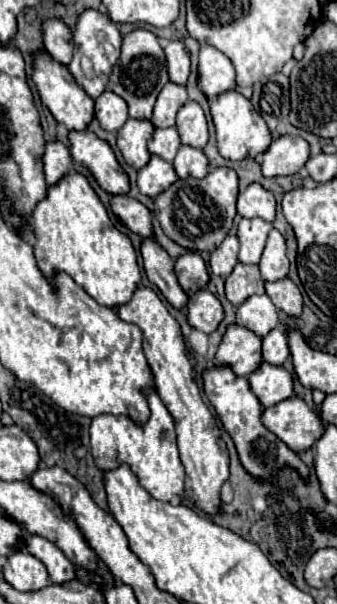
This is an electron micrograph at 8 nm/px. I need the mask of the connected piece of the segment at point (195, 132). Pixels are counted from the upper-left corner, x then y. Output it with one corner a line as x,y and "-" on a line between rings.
186,102
176,116
176,128
182,144
192,148
204,148
208,142
208,124
204,110
198,102

